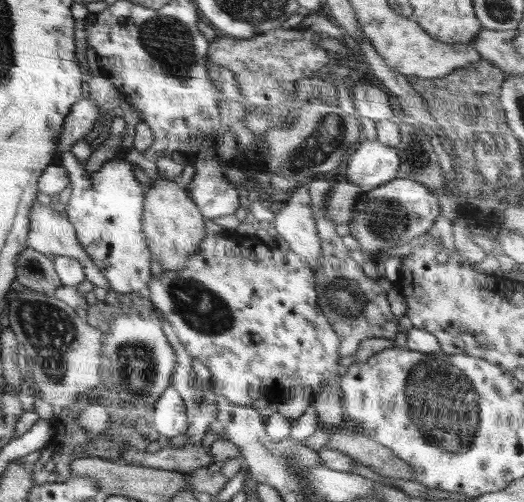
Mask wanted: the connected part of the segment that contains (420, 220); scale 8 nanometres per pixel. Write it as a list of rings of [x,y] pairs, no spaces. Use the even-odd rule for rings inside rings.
[[[394,178],[388,183],[364,191],[352,208],[348,225],[350,235],[359,241],[364,253],[371,255],[380,249],[410,243],[412,239],[429,233],[441,211],[439,199],[423,183],[413,179]]]

